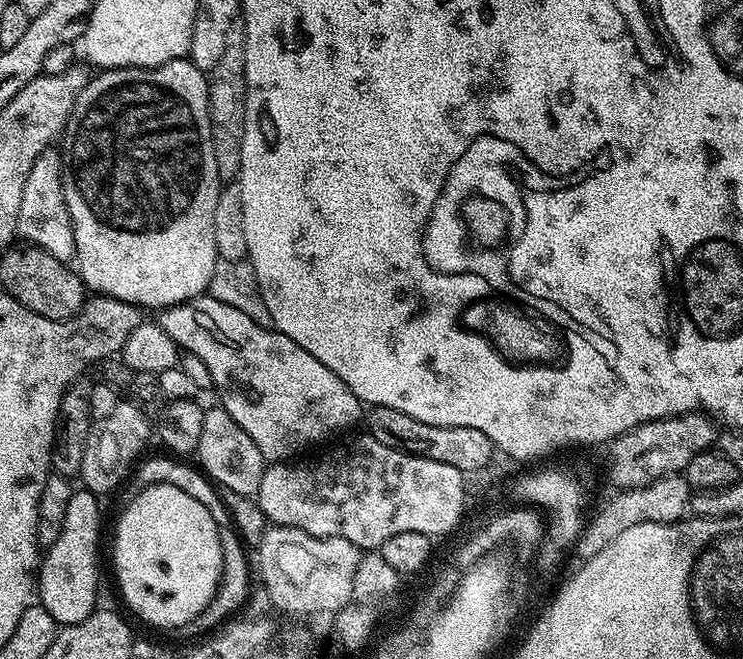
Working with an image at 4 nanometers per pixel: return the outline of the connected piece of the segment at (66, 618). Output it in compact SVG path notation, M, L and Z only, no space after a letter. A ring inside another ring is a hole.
M87 490L73 491L70 506L66 506L66 522L62 522L62 534L43 553L42 563L38 568L38 600L44 609L54 618L57 625L77 624L91 612L97 611L96 591L100 588L100 568L96 565L96 551L100 548L100 504L95 492Z

